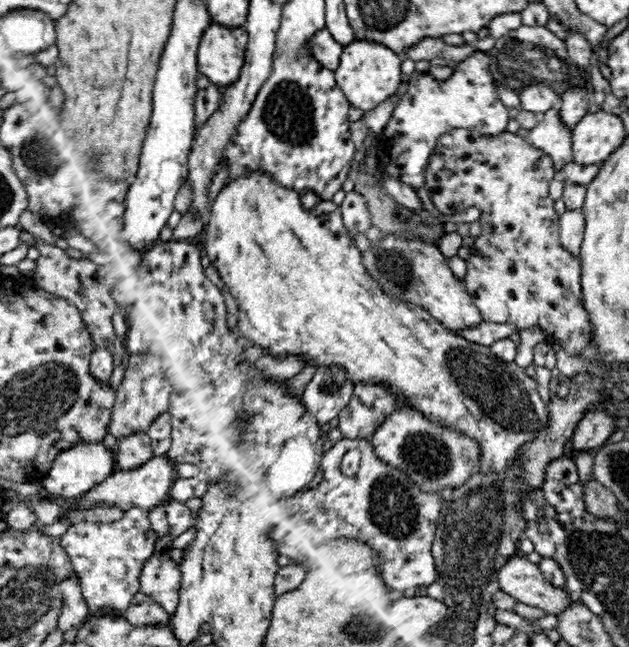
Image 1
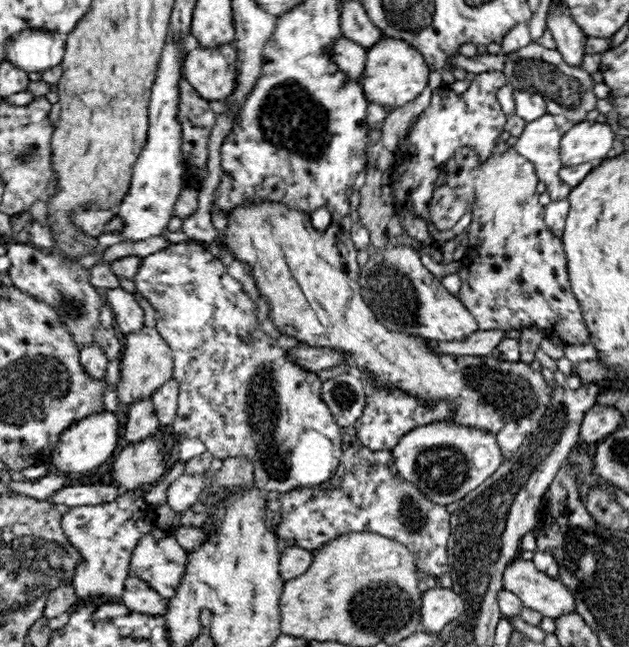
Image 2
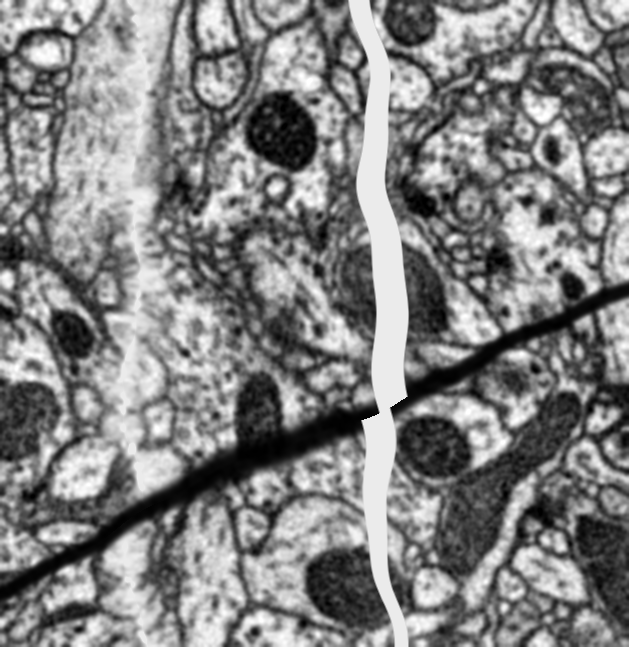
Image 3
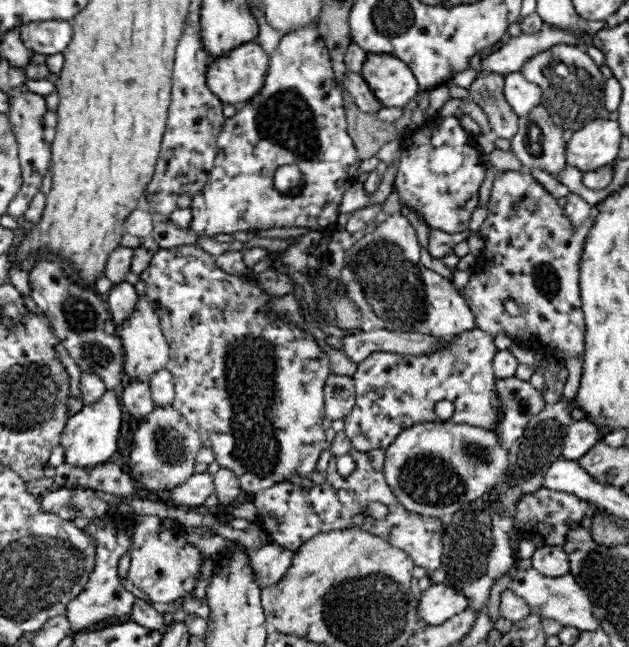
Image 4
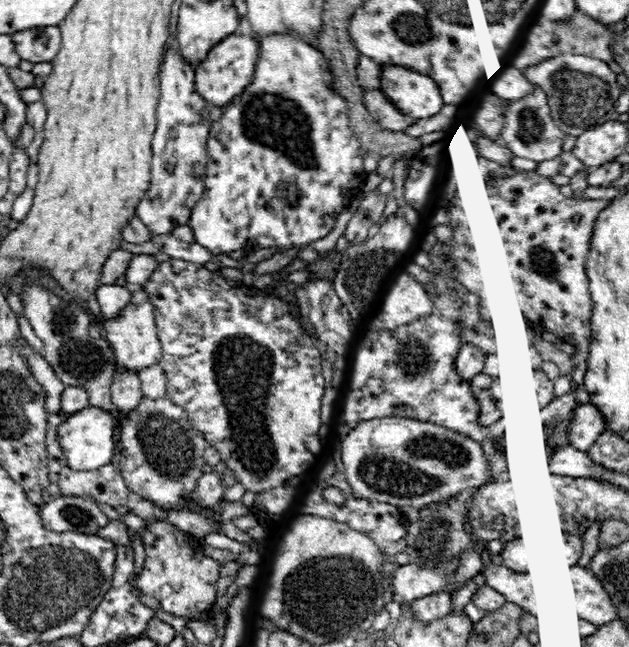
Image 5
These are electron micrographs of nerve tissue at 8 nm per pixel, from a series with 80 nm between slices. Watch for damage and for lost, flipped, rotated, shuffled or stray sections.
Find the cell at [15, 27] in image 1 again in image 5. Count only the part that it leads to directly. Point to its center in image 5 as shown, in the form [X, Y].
[26, 44]

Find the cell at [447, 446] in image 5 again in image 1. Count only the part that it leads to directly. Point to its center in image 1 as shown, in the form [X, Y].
[432, 456]

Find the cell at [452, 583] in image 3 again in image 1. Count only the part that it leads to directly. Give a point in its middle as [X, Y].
[409, 619]

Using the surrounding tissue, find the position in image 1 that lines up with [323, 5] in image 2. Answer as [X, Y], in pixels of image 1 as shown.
[313, 2]

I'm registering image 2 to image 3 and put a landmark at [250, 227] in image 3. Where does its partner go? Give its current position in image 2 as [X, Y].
[268, 217]

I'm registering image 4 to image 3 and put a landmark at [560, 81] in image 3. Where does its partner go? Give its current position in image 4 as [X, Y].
[546, 72]

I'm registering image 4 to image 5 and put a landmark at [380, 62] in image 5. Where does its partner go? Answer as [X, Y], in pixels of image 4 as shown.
[364, 52]

